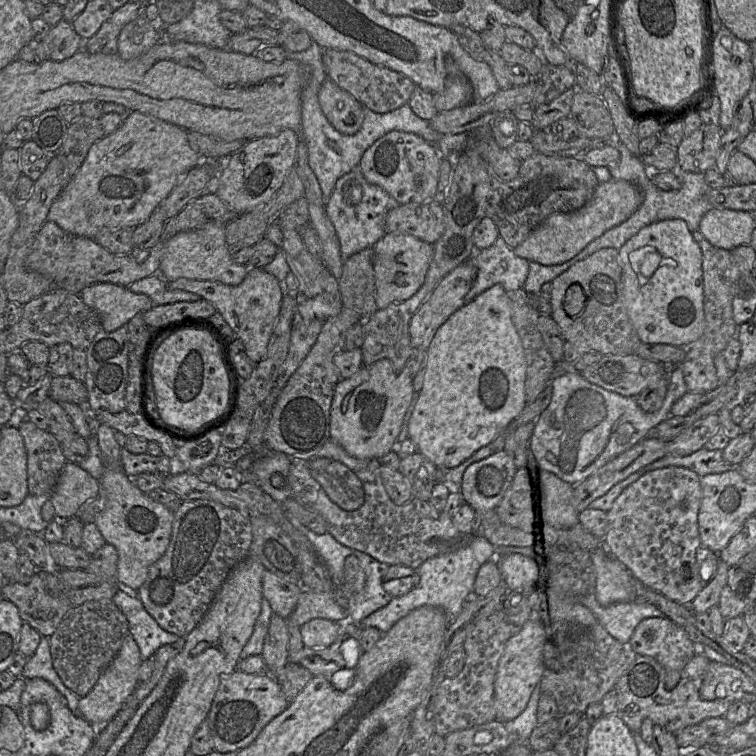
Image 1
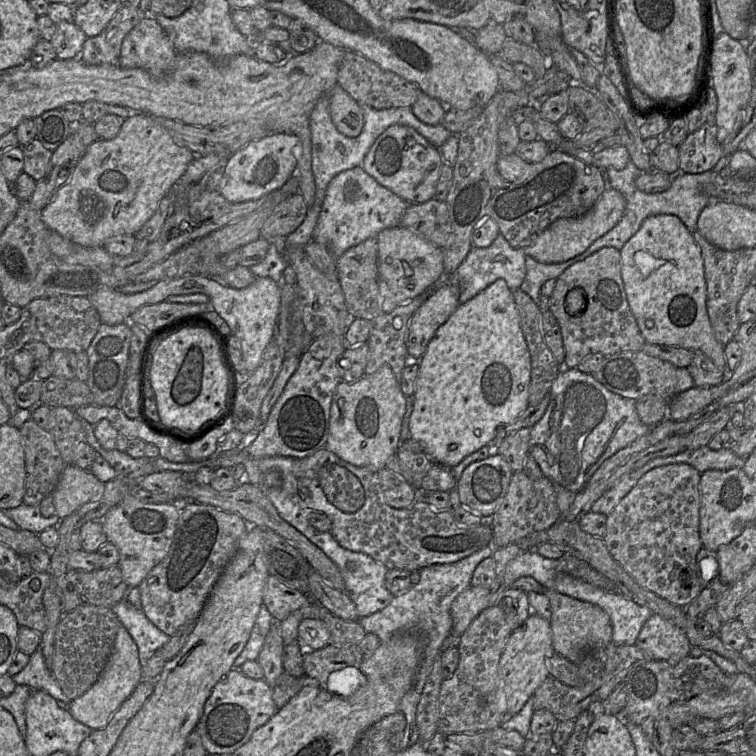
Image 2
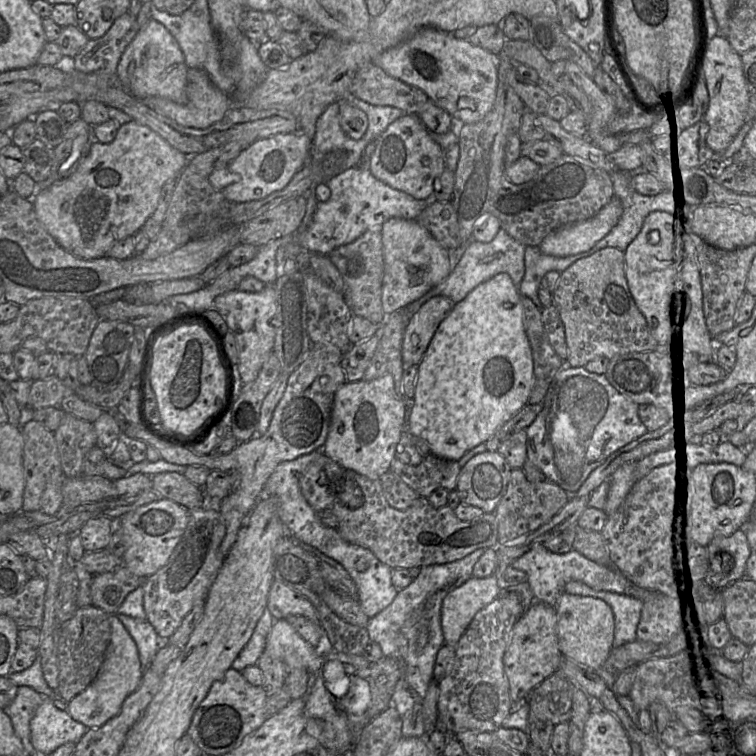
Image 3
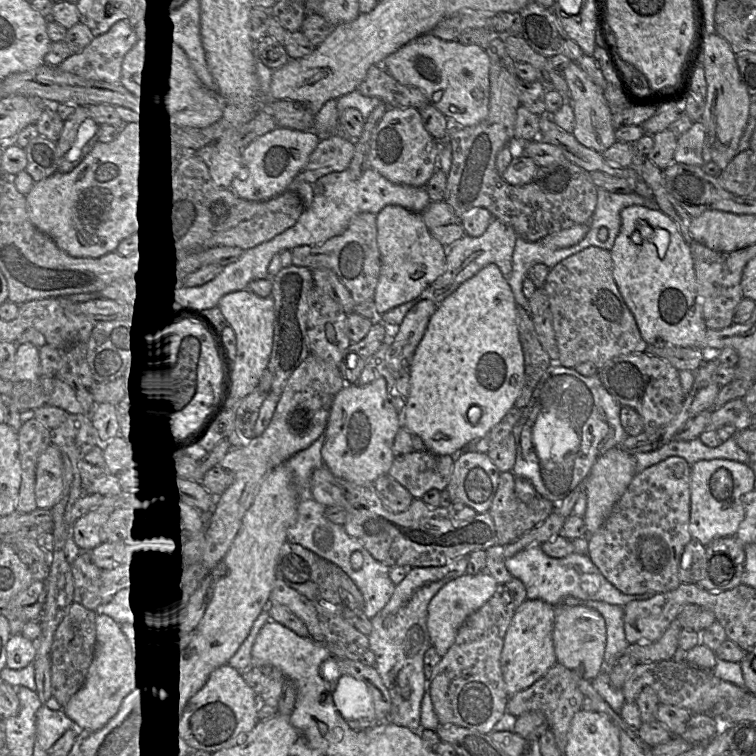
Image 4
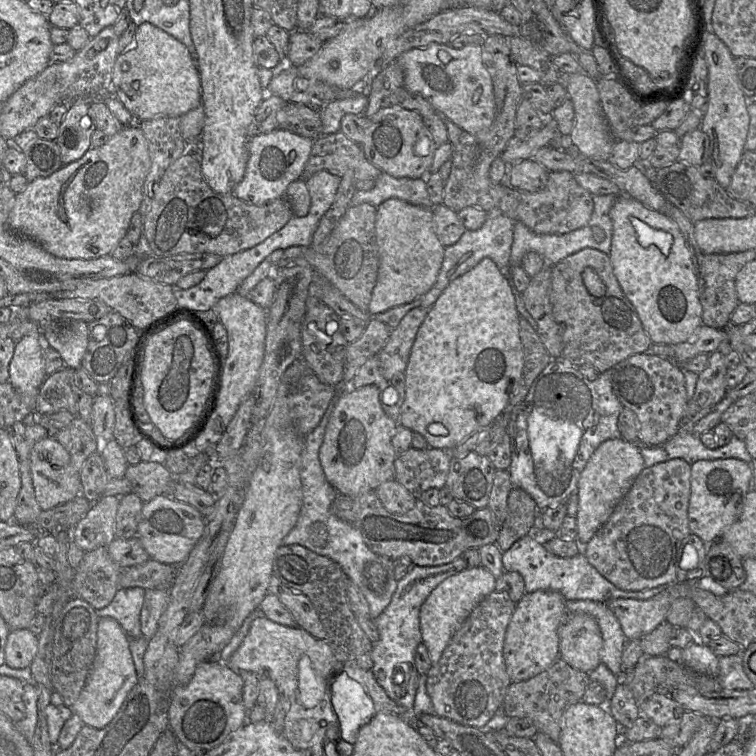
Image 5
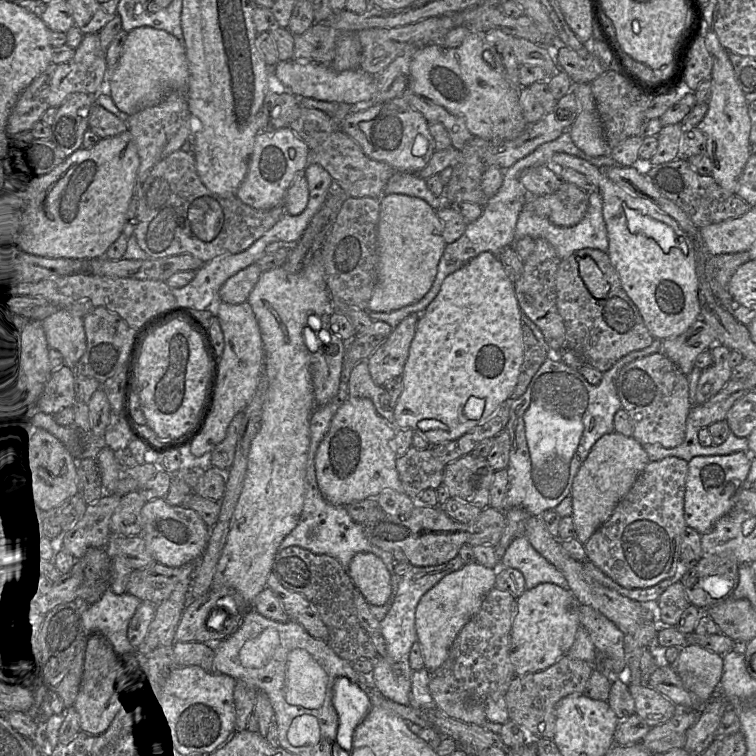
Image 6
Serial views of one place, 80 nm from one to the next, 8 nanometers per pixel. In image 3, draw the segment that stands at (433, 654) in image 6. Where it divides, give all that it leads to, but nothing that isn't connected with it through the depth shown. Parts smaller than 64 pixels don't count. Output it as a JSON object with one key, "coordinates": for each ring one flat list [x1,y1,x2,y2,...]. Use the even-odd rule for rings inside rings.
{"coordinates":[[492,575,481,579,471,577,448,593,441,608,444,645,455,647,476,613,490,604,499,591,497,579]]}

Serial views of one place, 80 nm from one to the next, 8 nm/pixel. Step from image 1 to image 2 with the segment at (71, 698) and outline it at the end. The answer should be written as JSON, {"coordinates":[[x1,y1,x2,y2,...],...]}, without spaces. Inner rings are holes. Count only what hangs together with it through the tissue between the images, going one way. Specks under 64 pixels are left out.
{"coordinates":[[40,647,30,656,29,663,12,678,16,685,30,686,33,691,43,690,66,704,72,701,62,692,56,678,47,667]]}

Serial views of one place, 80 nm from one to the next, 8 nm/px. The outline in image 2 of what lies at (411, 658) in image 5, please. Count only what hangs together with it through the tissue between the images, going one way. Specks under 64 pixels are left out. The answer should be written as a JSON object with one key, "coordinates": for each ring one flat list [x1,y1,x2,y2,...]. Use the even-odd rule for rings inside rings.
{"coordinates":[[488,545,481,550,457,561,447,564,433,564,420,570,418,584,406,592,395,596,392,602,383,610,359,619,367,633,377,635,381,642,388,641,398,633,415,634,420,641,420,662,412,687,401,698,399,711,406,719,406,727,401,741,401,750,421,742,416,721,417,706,426,681,432,671,434,660,443,642,452,633,453,619,451,606,457,596,471,586,471,578,477,565,484,559,492,557,495,547]]}

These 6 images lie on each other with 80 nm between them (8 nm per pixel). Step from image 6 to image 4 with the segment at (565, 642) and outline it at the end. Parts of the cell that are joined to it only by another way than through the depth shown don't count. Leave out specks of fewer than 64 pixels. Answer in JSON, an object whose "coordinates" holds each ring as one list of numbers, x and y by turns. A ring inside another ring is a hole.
{"coordinates":[[526,599,516,610,501,653,501,669,508,696,529,688,557,663,553,642,555,606]]}

